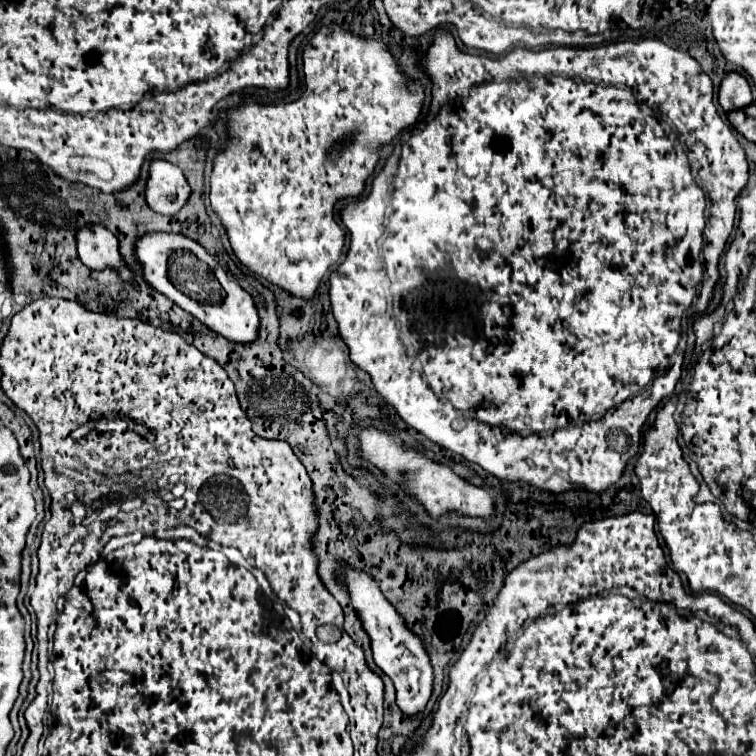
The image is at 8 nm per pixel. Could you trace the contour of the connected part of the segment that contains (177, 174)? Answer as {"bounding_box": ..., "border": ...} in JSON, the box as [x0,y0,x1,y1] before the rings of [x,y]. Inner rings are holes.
{"bounding_box":[145,158,189,216],"border":[[[163,158],[151,160],[149,178],[145,184],[145,200],[155,212],[167,216],[177,214],[177,210],[187,202],[189,192],[189,184],[175,164]]]}

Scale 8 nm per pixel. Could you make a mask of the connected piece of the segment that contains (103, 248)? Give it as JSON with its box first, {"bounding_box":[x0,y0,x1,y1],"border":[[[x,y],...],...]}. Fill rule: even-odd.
{"bounding_box":[75,224,133,280],"border":[[[87,224],[79,228],[75,234],[77,240],[77,252],[81,262],[91,270],[105,270],[113,268],[119,272],[123,280],[131,280],[133,274],[125,266],[121,254],[119,254],[119,242],[117,238],[101,224]]]}

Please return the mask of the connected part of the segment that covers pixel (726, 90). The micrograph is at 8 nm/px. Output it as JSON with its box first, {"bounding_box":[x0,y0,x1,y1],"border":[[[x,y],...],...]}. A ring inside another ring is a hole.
{"bounding_box":[719,72,751,112],"border":[[[729,72],[719,86],[719,104],[725,112],[751,104],[751,86],[739,72]]]}

